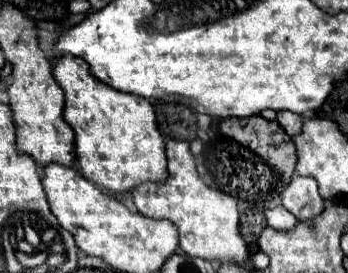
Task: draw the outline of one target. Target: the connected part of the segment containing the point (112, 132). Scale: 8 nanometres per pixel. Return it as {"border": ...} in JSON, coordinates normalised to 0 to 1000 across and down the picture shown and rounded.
{"border":[[[187,201],[152,223],[152,282],[187,341],[181,429],[216,487],[216,597],[261,670],[325,707],[359,707],[417,663],[480,648],[474,516],[445,451],[445,407],[422,363],[365,348],[284,304],[244,216]]]}

